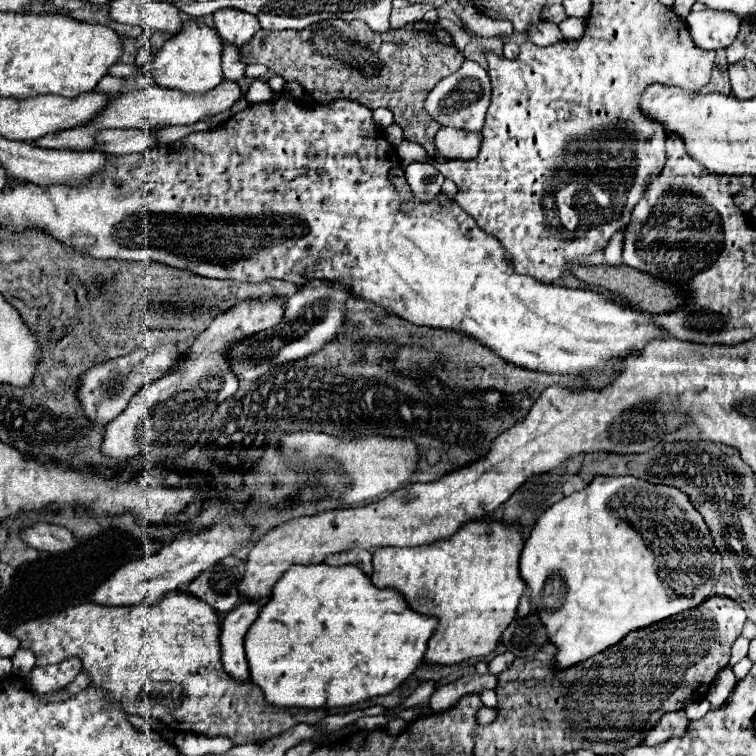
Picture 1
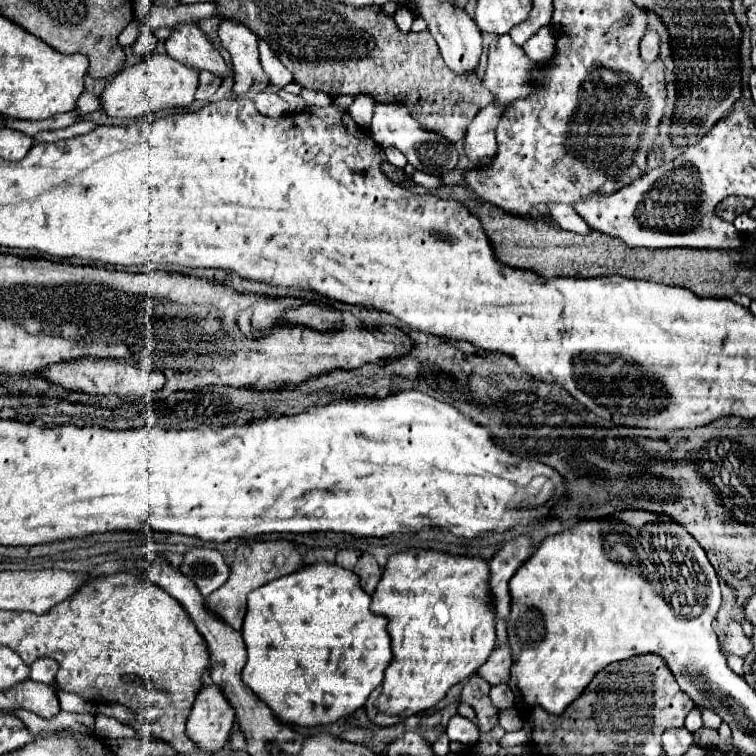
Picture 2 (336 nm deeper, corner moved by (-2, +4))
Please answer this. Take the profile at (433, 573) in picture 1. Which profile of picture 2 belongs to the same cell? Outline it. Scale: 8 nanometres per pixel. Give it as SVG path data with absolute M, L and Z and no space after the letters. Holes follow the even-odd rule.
M405 550L389 556L383 578L373 594L373 614L387 618L387 632L393 646L393 662L383 682L365 702L367 718L377 726L393 726L403 718L425 712L445 698L451 686L467 680L489 658L495 648L495 614L487 590L489 566L483 558L451 556L437 550Z

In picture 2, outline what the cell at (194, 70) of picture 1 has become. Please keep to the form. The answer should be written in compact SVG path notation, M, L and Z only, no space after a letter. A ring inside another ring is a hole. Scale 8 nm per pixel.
M155 54L121 70L101 92L101 110L113 118L137 118L171 108L187 108L195 100L197 72L167 54Z

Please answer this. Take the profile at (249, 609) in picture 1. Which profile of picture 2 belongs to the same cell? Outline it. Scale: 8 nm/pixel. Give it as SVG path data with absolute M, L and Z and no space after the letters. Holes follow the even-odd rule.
M207 684L199 690L193 702L187 718L187 736L199 746L201 752L217 752L225 748L233 722L235 712L221 694L221 688Z

